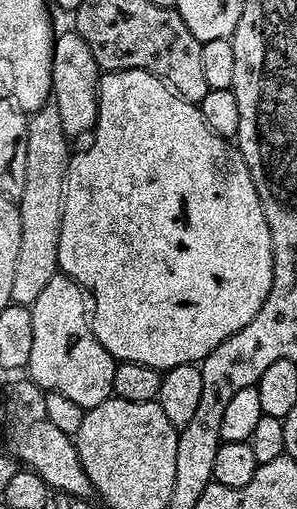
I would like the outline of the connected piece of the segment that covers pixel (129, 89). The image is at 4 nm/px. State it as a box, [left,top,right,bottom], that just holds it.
[57,69,273,373]

